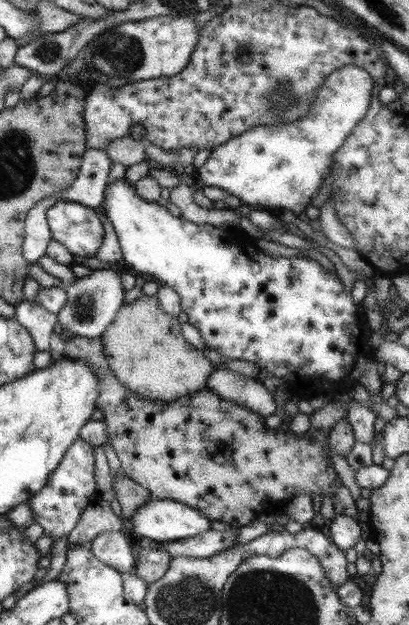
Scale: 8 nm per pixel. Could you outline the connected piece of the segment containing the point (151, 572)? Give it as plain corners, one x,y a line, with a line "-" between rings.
140,539
139,559
136,562
135,573
147,583
159,580
171,567
171,555
157,541

